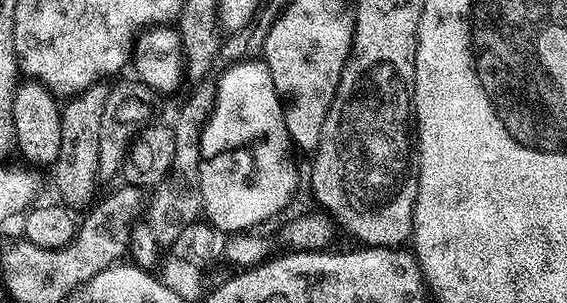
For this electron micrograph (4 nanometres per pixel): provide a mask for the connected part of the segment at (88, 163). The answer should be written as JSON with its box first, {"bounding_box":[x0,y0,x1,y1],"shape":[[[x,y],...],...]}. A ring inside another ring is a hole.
{"bounding_box":[52,82,109,209],"shape":[[[98,82],[79,95],[66,99],[61,111],[62,141],[59,156],[52,164],[53,184],[57,187],[60,203],[70,209],[84,209],[94,203],[99,184],[99,125],[109,88]]]}

